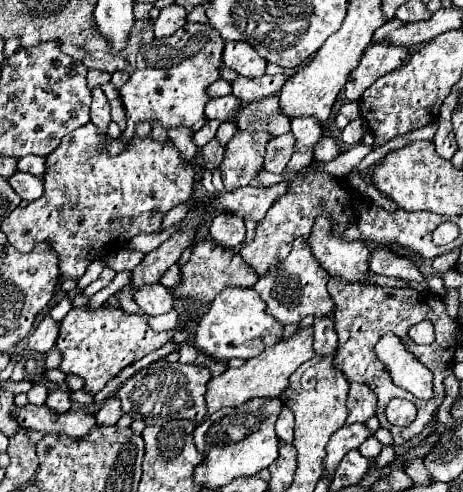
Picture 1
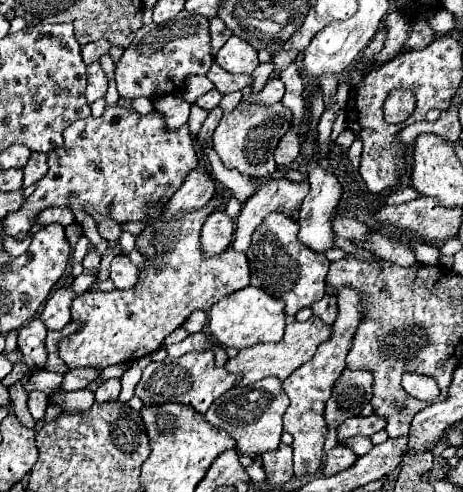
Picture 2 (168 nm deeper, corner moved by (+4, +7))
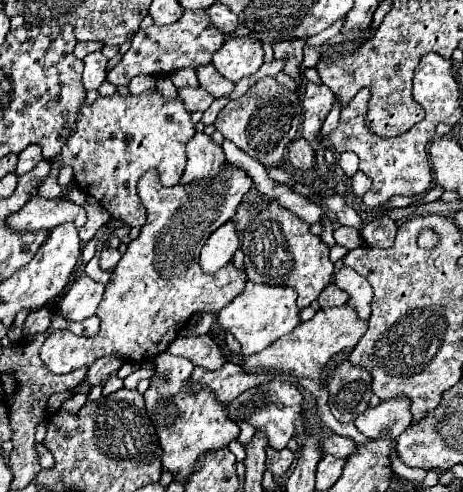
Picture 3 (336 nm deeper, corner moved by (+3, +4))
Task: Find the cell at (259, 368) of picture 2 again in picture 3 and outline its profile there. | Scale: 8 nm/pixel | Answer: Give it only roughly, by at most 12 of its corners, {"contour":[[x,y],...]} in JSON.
{"contour":[[350,306],[318,310],[312,320],[258,354],[242,370],[288,370],[322,378],[322,366],[352,350],[368,322]]}

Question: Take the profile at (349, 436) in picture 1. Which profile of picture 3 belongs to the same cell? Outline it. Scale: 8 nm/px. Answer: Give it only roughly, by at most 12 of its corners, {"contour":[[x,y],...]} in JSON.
{"contour":[[386,400],[354,420],[378,438],[398,438],[410,426],[410,402]]}

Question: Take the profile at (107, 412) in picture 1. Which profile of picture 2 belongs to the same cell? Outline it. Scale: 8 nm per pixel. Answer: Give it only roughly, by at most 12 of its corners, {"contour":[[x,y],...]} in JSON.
{"contour":[[107,379],[95,389],[95,401],[119,397],[121,381]]}

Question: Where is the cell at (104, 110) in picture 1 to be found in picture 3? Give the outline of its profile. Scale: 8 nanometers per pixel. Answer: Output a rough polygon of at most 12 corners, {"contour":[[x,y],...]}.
{"contour":[[92,52],[84,60],[82,82],[98,90],[106,80],[104,54]]}

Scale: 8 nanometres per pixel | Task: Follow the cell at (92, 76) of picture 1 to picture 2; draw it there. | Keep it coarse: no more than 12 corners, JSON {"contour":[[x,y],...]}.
{"contour":[[93,41],[81,47],[87,65],[111,47],[109,41]]}

